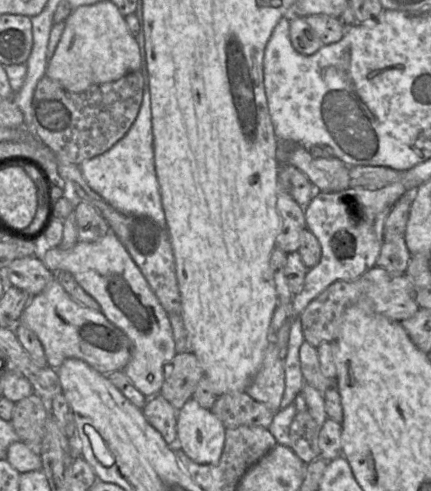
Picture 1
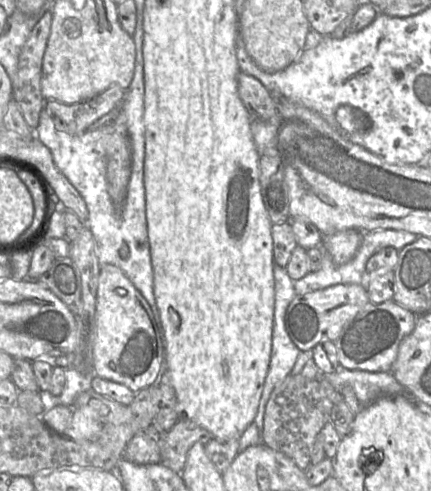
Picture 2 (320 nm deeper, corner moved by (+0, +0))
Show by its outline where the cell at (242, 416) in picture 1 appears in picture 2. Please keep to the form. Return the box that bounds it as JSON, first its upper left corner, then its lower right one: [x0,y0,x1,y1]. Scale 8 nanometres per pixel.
[158,419,213,474]

